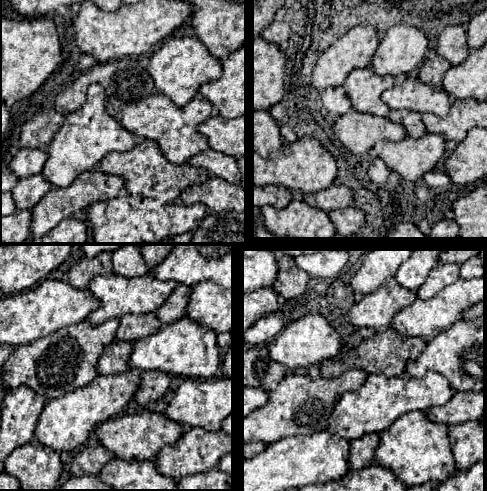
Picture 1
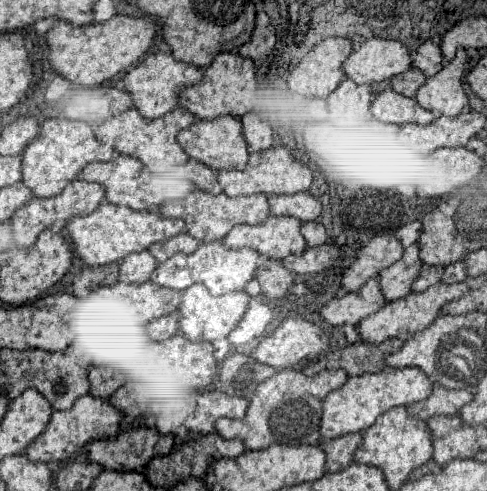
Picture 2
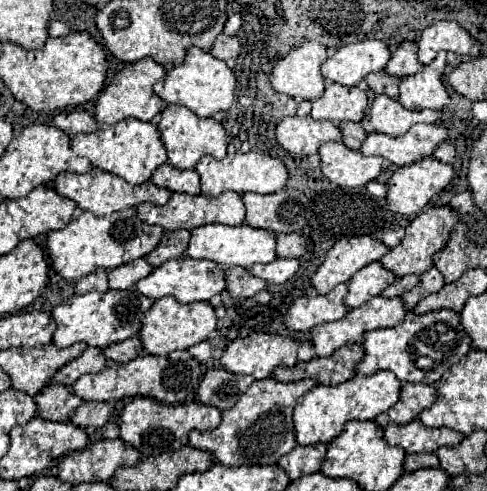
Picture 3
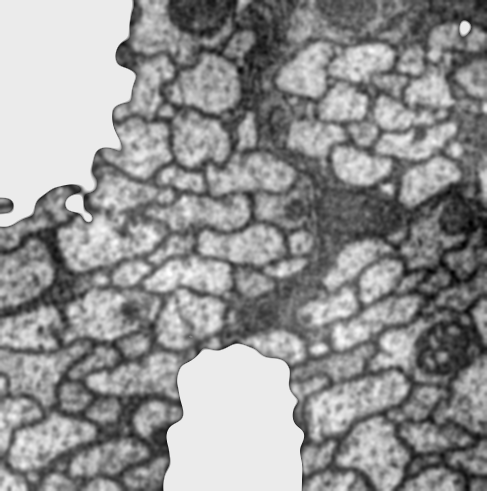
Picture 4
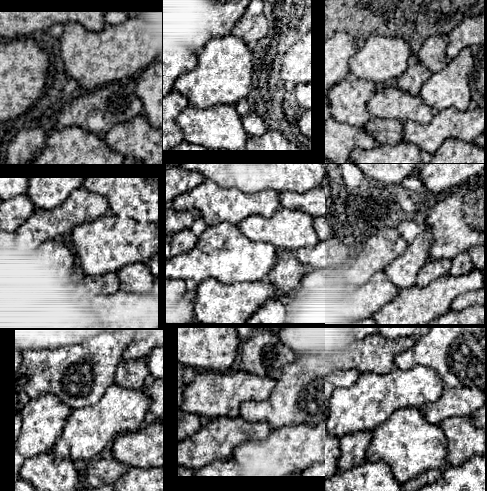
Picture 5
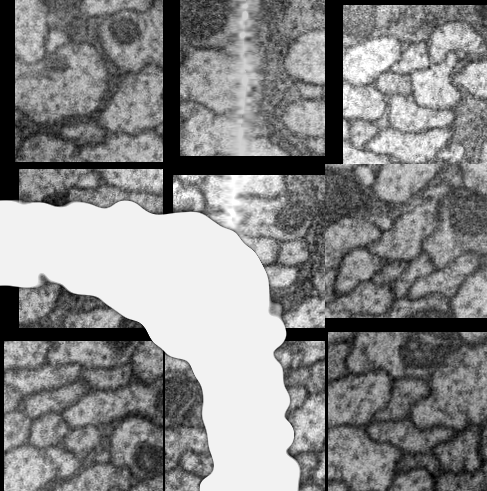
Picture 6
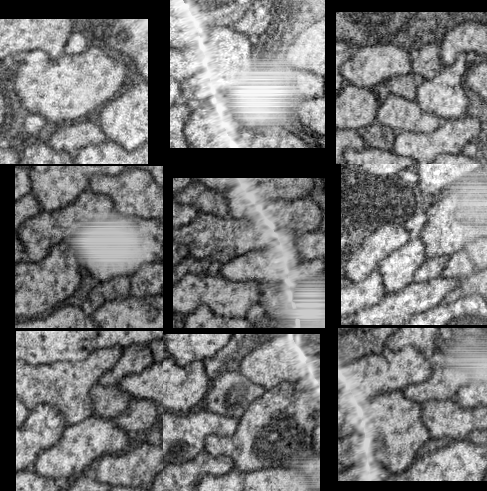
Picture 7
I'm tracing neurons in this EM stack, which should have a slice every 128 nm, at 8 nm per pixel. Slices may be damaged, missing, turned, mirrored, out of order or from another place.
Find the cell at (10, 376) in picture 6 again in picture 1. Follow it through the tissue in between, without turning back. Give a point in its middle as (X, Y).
(56, 365)

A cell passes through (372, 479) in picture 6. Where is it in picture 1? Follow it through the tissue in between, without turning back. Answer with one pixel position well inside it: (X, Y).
(418, 451)

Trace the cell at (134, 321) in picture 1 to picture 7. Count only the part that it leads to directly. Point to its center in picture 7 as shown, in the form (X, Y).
(134, 359)

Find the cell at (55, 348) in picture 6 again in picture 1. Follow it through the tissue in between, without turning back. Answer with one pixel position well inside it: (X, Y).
(119, 295)

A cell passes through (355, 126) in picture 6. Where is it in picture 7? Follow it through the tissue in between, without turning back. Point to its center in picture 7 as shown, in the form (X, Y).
(378, 136)

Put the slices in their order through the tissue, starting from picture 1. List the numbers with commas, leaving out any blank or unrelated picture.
1, 5, 2, 7, 4, 3, 6

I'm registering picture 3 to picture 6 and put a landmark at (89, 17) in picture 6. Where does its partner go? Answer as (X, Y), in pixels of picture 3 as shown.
(74, 12)

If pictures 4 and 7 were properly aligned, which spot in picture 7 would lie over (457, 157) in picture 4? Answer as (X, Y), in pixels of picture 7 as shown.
(465, 160)

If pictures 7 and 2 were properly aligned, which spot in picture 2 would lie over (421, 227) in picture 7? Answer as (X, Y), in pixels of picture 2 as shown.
(409, 238)

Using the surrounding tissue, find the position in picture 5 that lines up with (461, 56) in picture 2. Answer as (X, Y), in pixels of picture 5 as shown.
(458, 55)

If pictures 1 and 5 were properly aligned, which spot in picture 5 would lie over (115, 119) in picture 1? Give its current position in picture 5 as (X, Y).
(113, 135)

